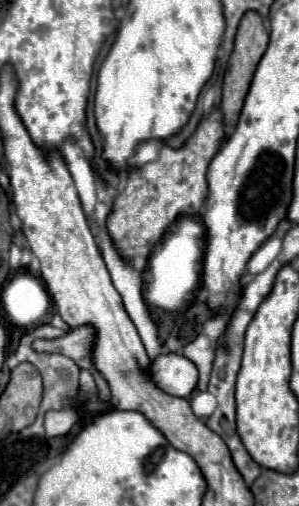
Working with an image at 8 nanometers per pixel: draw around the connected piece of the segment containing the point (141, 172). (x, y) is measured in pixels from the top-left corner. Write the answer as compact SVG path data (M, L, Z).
M215 107L211 113L201 117L195 133L181 149L165 145L155 163L141 165L129 173L127 187L115 199L115 209L107 219L107 229L113 233L113 241L125 249L125 257L149 255L153 245L161 241L163 233L179 215L201 209L207 195L207 165L219 151L223 137L223 113L219 107Z

